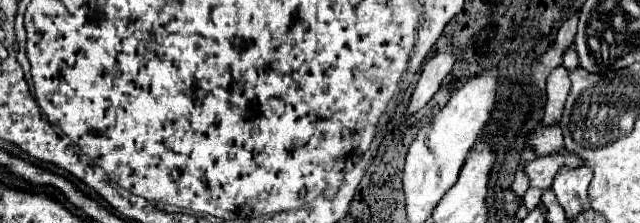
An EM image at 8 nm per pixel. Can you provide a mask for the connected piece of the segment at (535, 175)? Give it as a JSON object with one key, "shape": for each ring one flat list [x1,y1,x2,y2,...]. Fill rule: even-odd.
{"shape":[[549,154,549,156,539,156,531,162,525,162,525,176,529,178,529,186,533,188,549,188,551,182,553,182,553,176,557,174,557,170,561,166,571,166,571,168,577,168,581,166,581,158,577,158,575,154]]}

